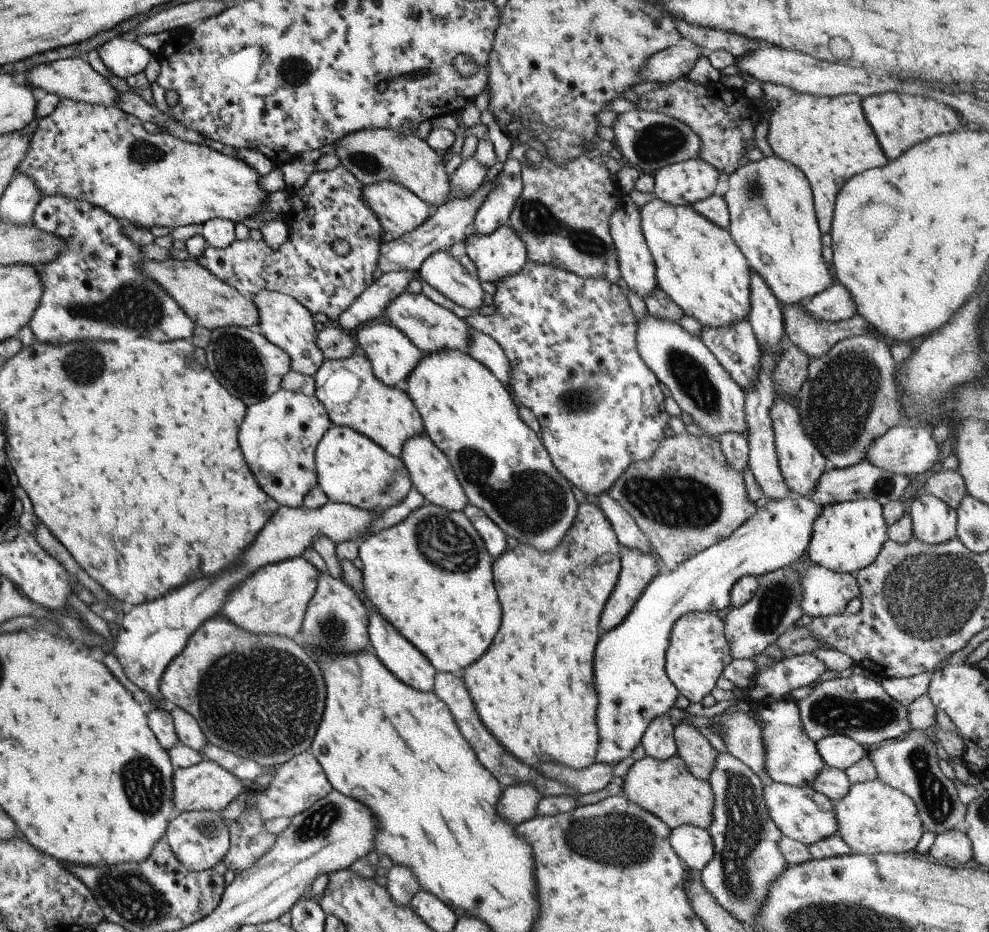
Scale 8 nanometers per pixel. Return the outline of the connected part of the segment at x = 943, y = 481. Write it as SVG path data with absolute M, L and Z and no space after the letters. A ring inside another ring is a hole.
M943 469L935 472L924 483L924 492L936 496L947 506L956 509L961 499L966 495L964 480L961 475L952 469Z

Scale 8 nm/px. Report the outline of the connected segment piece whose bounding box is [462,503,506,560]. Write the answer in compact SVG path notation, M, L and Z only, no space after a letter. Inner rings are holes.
M467 503L462 510L469 522L476 528L478 535L484 540L485 548L490 557L496 559L505 552L505 534L499 527L495 526L475 505Z

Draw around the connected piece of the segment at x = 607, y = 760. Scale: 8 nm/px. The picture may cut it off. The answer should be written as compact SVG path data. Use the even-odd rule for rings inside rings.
M794 495L777 499L762 500L756 511L739 525L725 540L711 545L679 563L672 571L661 571L650 580L643 589L627 616L610 631L601 633L593 652L593 686L597 697L595 724L598 743L594 762L613 768L633 752L639 744L647 725L665 714L678 696L677 689L671 684L664 671L664 656L673 623L682 614L692 612L711 612L721 610L728 605L729 591L732 584L742 576L759 575L777 570L782 566L800 562L805 556L811 536L812 522L820 513L820 506L807 497Z

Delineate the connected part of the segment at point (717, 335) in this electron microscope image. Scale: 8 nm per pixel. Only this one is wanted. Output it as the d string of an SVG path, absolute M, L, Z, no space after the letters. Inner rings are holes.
M748 317L722 327L703 327L700 332L700 339L737 386L743 390L752 385L760 365L760 348Z

